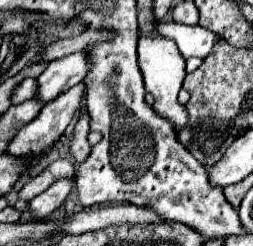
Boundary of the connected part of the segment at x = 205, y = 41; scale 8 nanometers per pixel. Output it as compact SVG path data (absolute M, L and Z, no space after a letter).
M157 23L157 31L169 39L173 39L185 59L201 57L205 59L213 49L219 35L201 27L201 25L179 25L179 23Z

